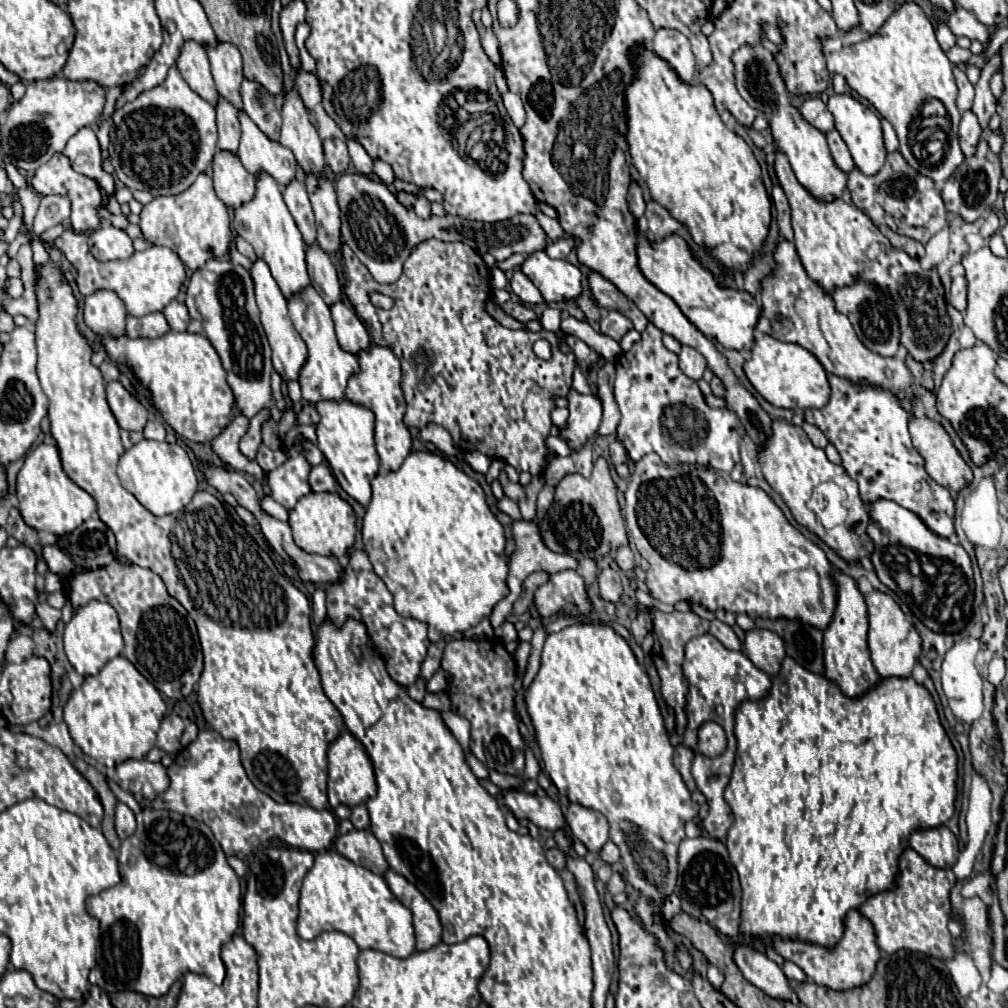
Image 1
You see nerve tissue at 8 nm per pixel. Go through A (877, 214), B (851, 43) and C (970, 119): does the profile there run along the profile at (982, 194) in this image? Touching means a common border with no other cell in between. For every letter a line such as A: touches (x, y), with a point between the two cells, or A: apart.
A: touches (944, 202)
B: touches (952, 172)
C: touches (976, 147)

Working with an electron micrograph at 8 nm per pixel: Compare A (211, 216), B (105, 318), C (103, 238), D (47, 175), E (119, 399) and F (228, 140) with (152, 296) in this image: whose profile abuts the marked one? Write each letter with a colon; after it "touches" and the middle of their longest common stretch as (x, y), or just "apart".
A: touches (174, 253)
B: touches (115, 294)
C: touches (102, 260)
D: touches (80, 231)
E: apart
F: apart

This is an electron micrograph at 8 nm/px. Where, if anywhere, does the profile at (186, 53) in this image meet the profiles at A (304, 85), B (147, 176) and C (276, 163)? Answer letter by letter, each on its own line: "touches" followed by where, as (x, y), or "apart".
A: apart
B: touches (192, 88)
C: apart

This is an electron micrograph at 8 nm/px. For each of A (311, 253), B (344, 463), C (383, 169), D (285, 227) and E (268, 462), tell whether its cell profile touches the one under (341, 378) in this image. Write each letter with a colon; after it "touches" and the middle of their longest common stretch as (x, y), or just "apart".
A: touches (318, 294)
B: touches (330, 399)
C: apart
D: touches (298, 291)
E: apart

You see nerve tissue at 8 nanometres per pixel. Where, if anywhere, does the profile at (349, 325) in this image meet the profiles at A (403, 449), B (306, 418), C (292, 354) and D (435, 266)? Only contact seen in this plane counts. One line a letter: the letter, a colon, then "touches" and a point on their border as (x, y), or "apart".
A: touches (364, 349)
B: apart
C: apart
D: touches (360, 320)

